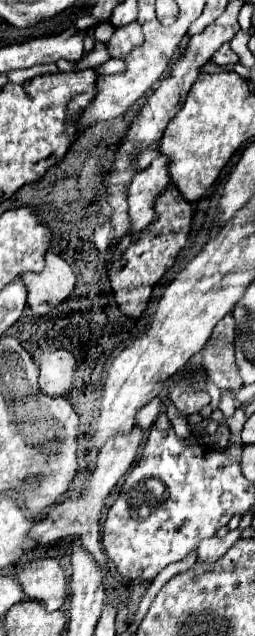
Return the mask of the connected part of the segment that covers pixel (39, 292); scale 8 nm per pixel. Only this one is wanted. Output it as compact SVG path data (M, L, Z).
M51 250L45 254L45 268L41 272L21 274L29 290L29 306L37 316L45 316L53 306L71 296L75 274L71 266Z

